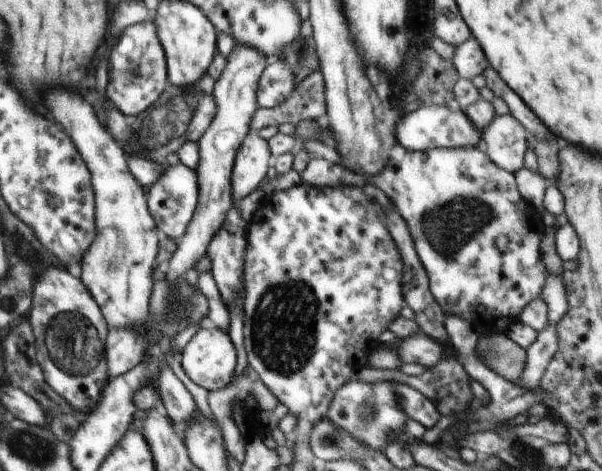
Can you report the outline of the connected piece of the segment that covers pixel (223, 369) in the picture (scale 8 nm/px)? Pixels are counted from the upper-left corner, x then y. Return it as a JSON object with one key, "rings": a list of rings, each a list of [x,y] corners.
{"rings":[[[200,328],[192,340],[186,344],[185,350],[182,350],[179,360],[188,378],[208,391],[220,390],[228,386],[238,364],[236,349],[228,333],[216,328]]]}

